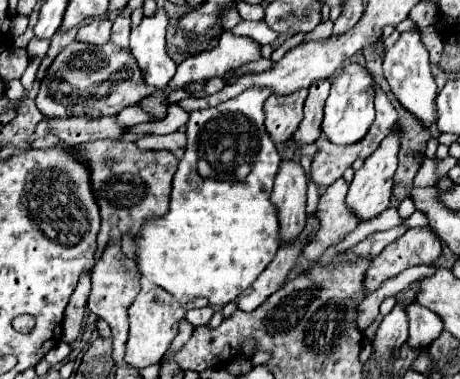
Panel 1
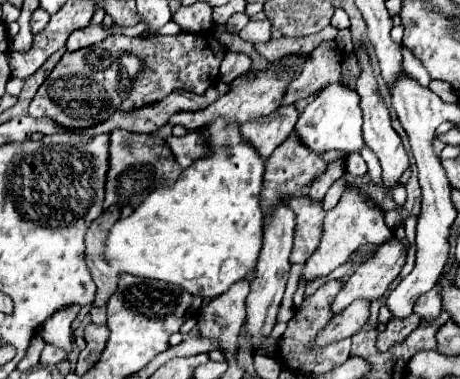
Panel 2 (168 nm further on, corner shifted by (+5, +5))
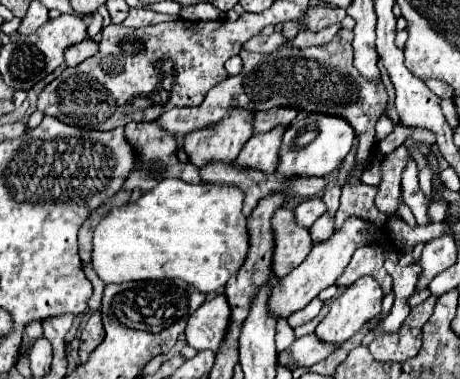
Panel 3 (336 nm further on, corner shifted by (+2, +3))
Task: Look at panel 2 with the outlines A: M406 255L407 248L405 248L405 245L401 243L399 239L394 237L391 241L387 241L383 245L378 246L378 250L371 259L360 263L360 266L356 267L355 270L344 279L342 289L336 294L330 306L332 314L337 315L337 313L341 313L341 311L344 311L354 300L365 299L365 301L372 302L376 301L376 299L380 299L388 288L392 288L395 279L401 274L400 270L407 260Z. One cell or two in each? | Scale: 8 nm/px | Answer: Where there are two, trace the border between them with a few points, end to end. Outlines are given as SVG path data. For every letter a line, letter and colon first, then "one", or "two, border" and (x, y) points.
A: one

